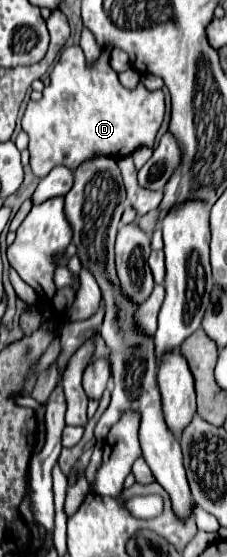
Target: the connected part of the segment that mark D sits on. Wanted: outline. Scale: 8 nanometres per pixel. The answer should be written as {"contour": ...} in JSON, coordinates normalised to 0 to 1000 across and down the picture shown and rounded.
{"contour":[[[348,81],[286,84],[189,174],[119,185],[93,224],[128,242],[128,296],[154,318],[198,318],[251,296],[339,303],[383,285],[533,285],[612,264],[674,264],[727,206],[718,163],[648,163],[621,149],[595,160],[542,156],[480,117],[489,92],[489,81],[454,81],[454,99],[392,117]]]}

